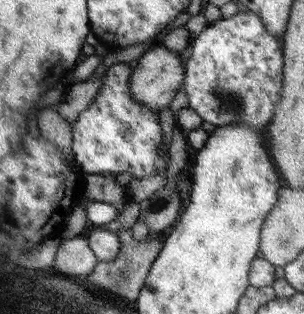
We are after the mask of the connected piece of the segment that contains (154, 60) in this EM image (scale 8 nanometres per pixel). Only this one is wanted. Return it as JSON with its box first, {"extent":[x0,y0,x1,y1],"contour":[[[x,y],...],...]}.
{"extent":[130,41,184,112],"contour":[[[161,41],[145,51],[145,53],[138,59],[138,64],[134,66],[133,72],[130,75],[130,94],[146,108],[150,108],[152,112],[160,112],[164,108],[169,108],[172,98],[176,96],[178,88],[184,86],[184,68],[180,64],[176,52],[170,52],[166,46],[163,46]]]}

